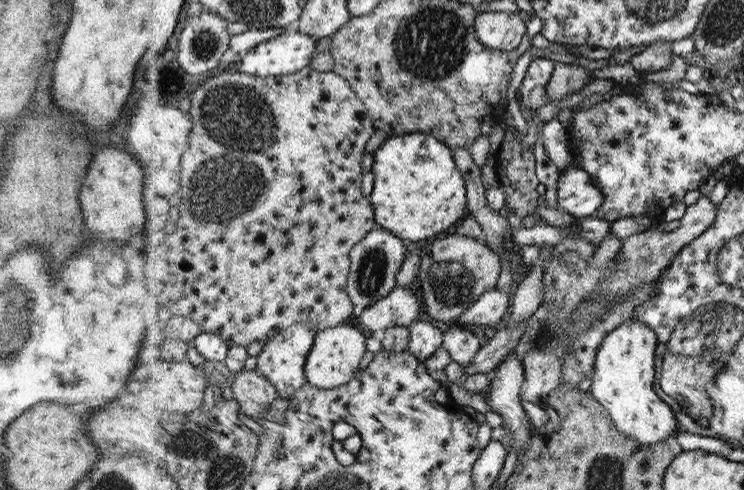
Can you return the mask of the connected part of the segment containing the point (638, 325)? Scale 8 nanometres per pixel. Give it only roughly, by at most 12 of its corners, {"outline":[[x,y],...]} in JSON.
{"outline":[[619,324],[595,354],[590,393],[621,433],[677,432],[655,386],[655,330]]}

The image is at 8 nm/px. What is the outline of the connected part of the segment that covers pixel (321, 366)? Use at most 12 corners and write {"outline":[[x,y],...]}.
{"outline":[[348,322],[320,331],[307,377],[320,388],[351,383],[369,333]]}

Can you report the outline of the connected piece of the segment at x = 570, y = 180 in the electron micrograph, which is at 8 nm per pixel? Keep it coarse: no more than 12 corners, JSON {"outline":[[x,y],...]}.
{"outline":[[579,166],[560,173],[558,205],[575,218],[594,215],[603,194]]}

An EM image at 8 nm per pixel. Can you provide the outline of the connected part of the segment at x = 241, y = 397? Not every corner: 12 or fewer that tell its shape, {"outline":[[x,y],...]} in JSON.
{"outline":[[256,368],[232,384],[242,411],[264,418],[279,388]]}

